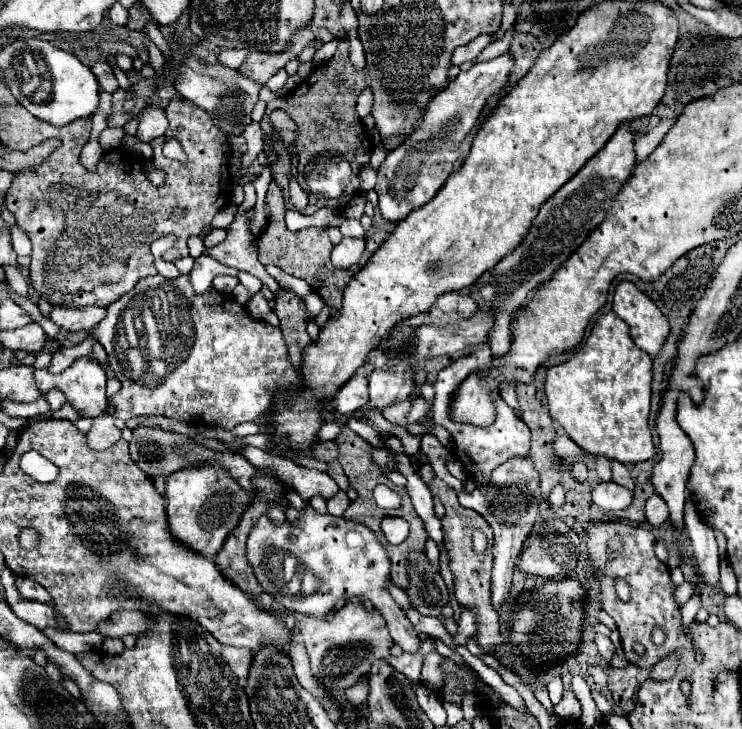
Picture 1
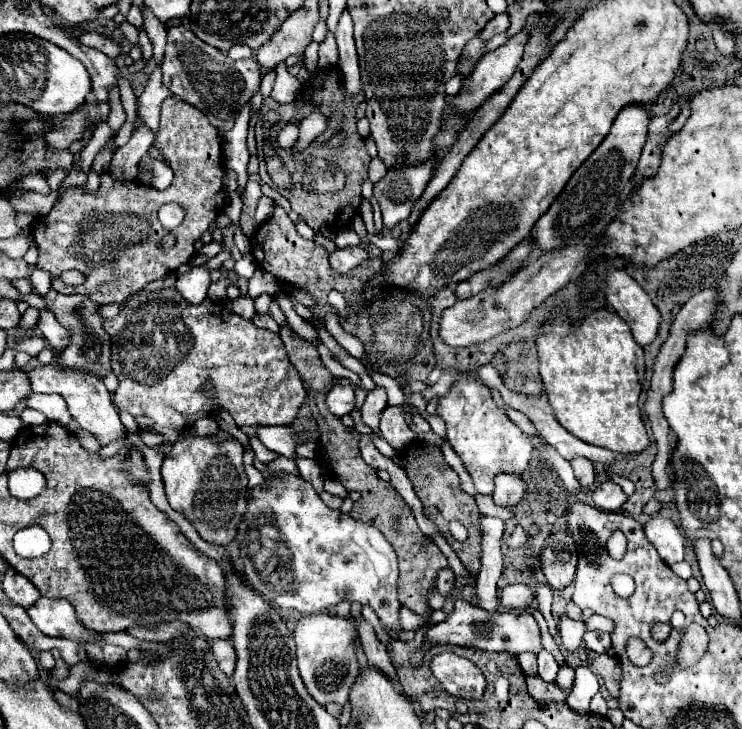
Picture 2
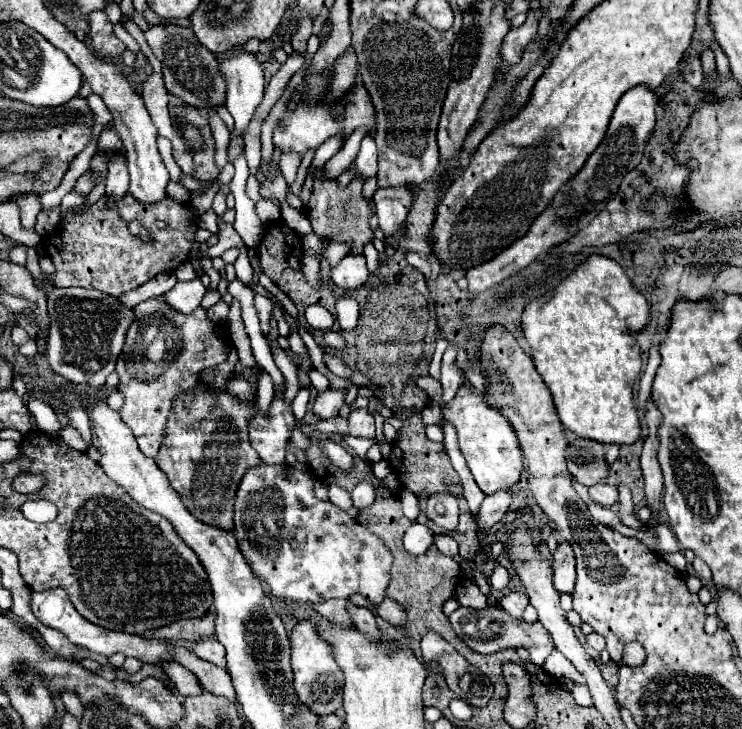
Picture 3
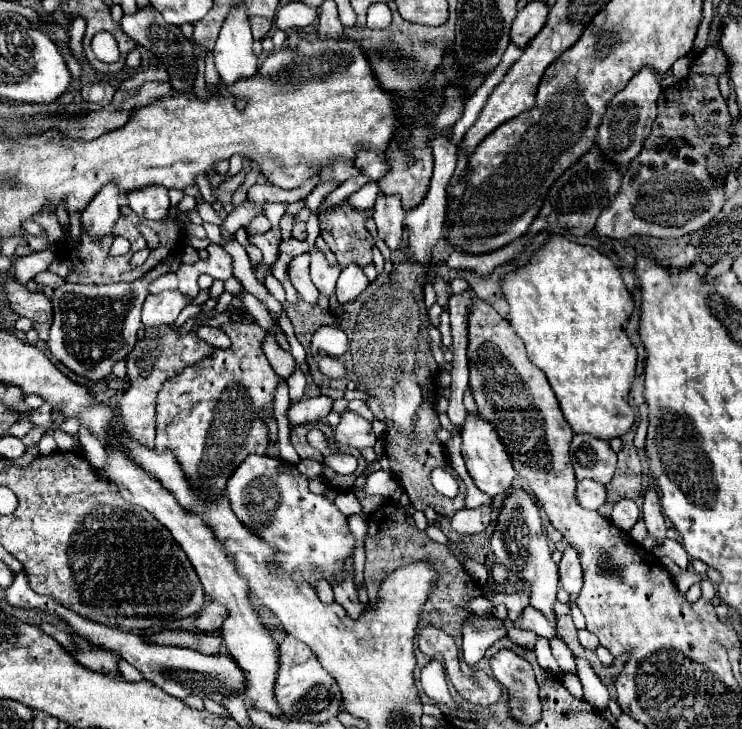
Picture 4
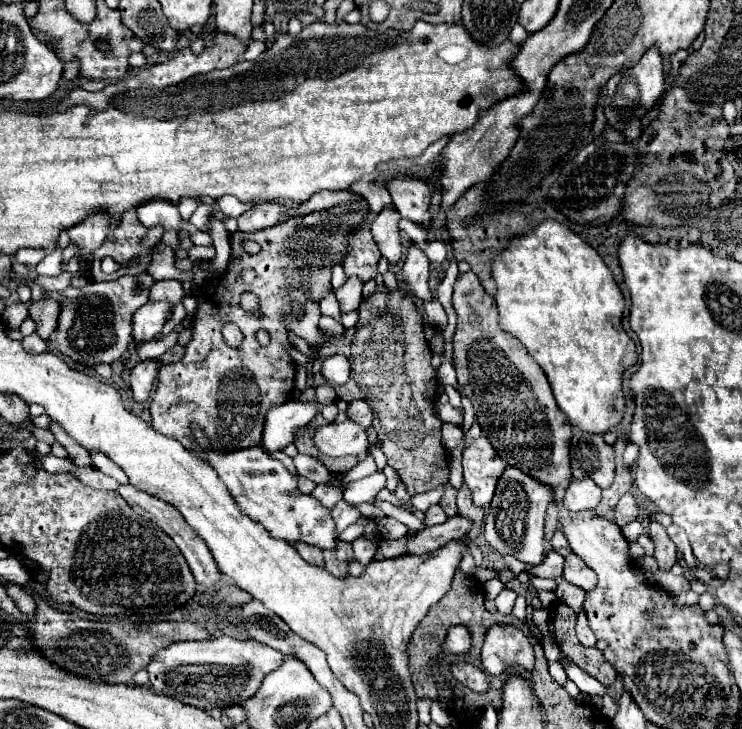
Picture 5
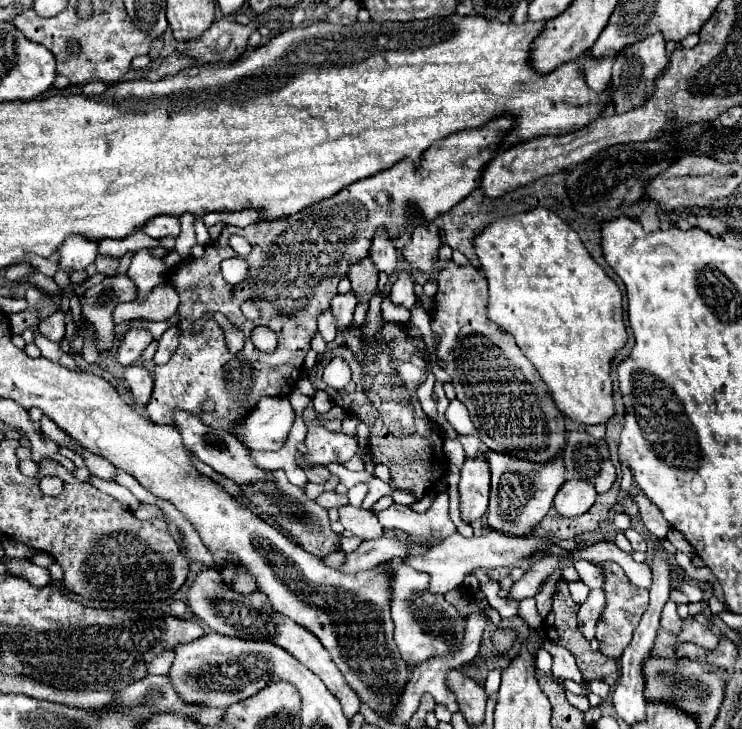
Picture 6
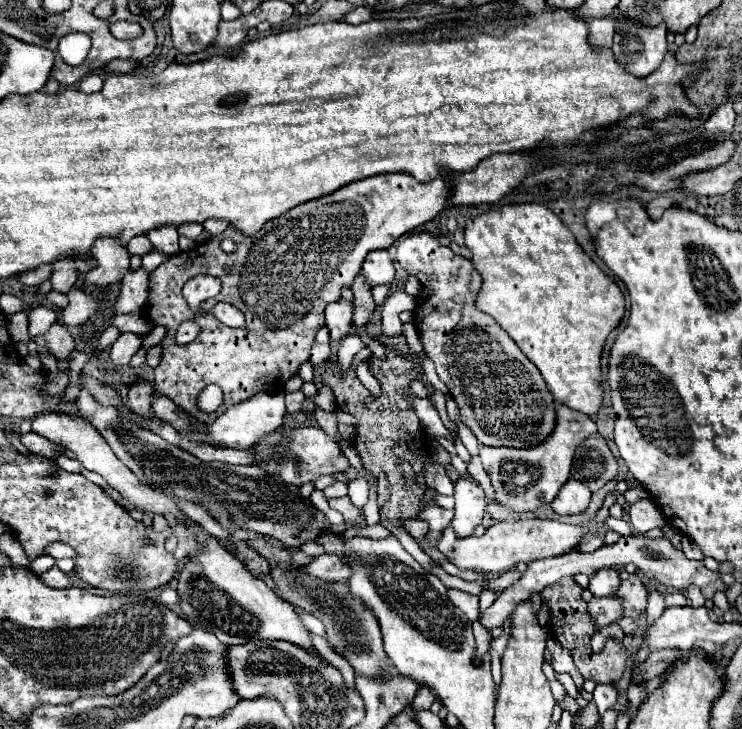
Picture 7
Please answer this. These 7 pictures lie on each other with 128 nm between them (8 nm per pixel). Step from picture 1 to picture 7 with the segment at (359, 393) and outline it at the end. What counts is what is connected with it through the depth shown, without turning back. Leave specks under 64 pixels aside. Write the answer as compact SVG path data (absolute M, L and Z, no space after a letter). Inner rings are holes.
M260 392L240 404L234 404L232 408L228 408L222 416L218 416L208 428L208 438L218 442L224 448L238 448L238 450L250 450L252 446L256 446L260 440L264 440L264 436L276 432L286 416L286 406L284 406L284 394L266 394Z

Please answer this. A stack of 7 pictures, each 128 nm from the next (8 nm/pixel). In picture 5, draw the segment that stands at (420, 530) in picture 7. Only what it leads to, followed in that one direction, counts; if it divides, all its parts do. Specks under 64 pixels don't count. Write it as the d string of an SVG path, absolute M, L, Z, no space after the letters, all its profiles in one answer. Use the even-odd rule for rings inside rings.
M364 502L364 504L358 504L356 508L358 508L358 512L360 512L362 516L366 516L366 518L370 518L370 520L380 520L380 518L384 518L384 512L382 512L378 506L374 506L374 504ZM434 504L428 512L426 512L426 518L424 518L424 522L426 522L426 526L434 526L434 524L440 524L440 522L444 522L448 516L444 514L444 510L438 506L438 504Z

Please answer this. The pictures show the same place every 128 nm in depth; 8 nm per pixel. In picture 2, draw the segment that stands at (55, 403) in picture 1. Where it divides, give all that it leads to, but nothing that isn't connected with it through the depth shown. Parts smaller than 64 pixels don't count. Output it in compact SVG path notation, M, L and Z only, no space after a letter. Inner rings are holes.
M30 408L24 409L24 411L20 414L20 418L25 426L39 426L47 420L43 413Z

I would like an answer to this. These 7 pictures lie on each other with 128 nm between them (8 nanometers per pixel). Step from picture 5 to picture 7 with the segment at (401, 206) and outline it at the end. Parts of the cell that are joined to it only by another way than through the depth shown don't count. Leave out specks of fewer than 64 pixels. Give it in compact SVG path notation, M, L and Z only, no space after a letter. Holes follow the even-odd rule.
M416 232L400 238L396 248L396 262L408 274L416 276L424 288L432 290L432 296L420 300L414 310L416 326L420 330L428 358L436 364L440 380L450 388L450 396L458 402L464 424L470 426L478 442L486 446L508 448L532 448L536 444L542 444L554 432L554 398L548 392L540 372L530 364L530 360L514 344L514 340L498 326L498 322L494 322L492 316L476 308L476 296L480 292L482 278L476 272L474 264L442 246L430 232Z

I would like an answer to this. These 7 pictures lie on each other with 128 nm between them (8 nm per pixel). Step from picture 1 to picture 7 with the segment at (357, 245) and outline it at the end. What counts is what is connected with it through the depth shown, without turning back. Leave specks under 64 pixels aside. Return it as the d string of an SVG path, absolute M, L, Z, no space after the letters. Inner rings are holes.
M336 300L326 308L326 326L330 328L330 338L334 342L342 340L352 330L354 304L348 300Z

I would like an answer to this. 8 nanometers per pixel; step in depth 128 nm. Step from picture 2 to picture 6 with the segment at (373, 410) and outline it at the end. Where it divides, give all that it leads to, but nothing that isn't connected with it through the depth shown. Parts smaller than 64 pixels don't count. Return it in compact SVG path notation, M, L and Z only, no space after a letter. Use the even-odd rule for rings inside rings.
M310 424L308 434L304 440L308 454L306 458L312 464L328 464L328 462L340 462L344 464L350 460L358 450L358 438L348 436L344 432L330 432L322 424Z

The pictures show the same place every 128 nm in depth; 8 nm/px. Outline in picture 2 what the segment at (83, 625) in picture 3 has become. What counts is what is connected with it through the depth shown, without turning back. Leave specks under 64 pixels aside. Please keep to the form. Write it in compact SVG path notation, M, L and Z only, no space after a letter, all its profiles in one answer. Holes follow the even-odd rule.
M46 596L38 598L34 606L30 606L26 610L26 614L30 616L30 620L34 622L34 626L52 638L68 638L68 640L76 640L76 642L100 642L98 632L90 632L88 628L84 628L76 616L74 616L74 608L70 602L66 600L50 600Z

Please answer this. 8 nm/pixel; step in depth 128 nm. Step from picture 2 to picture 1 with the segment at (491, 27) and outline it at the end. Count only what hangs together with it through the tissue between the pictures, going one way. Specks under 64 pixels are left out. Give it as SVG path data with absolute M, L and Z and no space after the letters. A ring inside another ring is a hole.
M482 34L482 36L478 36L476 40L472 40L470 44L456 48L456 50L454 50L454 56L452 56L452 66L462 66L462 64L466 64L466 62L474 62L476 56L482 52L482 48L486 48L492 40L494 40L494 36Z

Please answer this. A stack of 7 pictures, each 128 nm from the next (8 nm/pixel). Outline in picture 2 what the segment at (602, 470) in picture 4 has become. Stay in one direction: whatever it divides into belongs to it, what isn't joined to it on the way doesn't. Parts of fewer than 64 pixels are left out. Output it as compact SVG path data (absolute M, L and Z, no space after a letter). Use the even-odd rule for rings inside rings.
M574 458L572 460L572 468L574 468L574 474L578 478L578 482L588 488L594 484L594 464L586 458Z

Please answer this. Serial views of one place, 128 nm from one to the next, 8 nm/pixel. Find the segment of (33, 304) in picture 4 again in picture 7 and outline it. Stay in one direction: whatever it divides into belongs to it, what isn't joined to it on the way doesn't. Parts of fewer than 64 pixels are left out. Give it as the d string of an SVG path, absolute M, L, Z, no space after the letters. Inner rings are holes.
M54 322L48 332L38 336L38 346L50 348L58 360L68 360L70 352L74 350L74 338L64 324Z

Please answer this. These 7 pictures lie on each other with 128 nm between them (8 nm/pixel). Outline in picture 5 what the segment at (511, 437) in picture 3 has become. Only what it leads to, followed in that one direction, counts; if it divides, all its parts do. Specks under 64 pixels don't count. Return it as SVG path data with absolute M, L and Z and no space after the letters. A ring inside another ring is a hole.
M480 436L464 448L464 482L472 490L476 506L488 506L506 462L496 454L490 440Z

